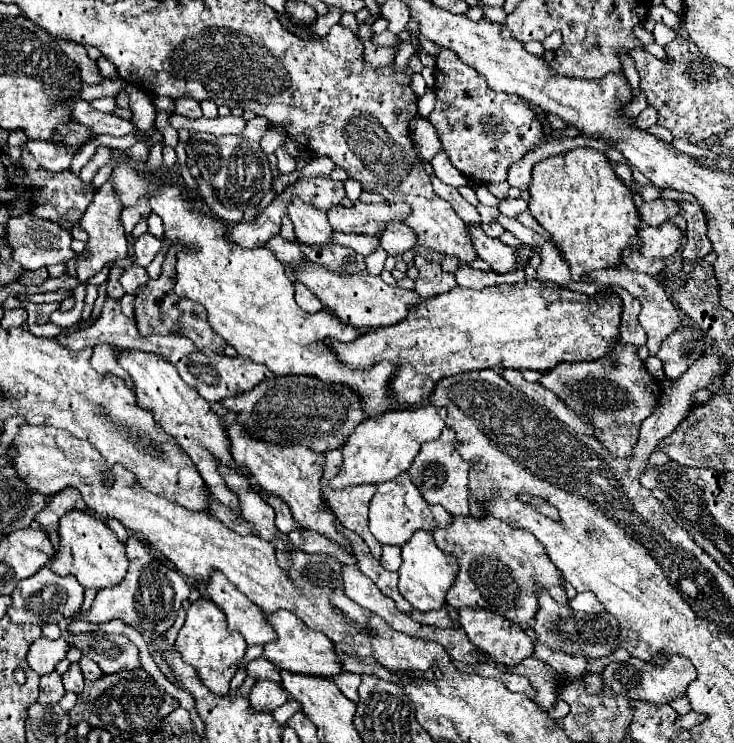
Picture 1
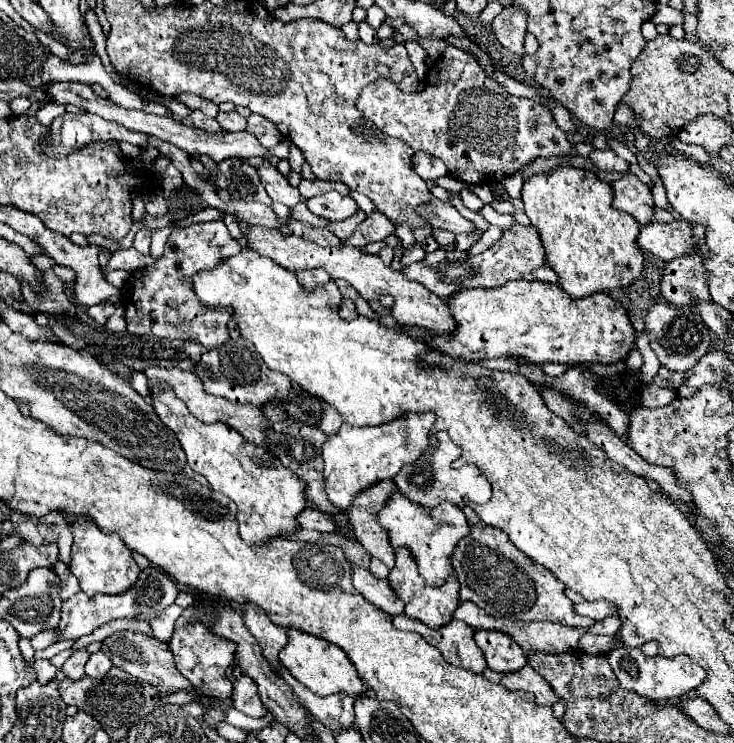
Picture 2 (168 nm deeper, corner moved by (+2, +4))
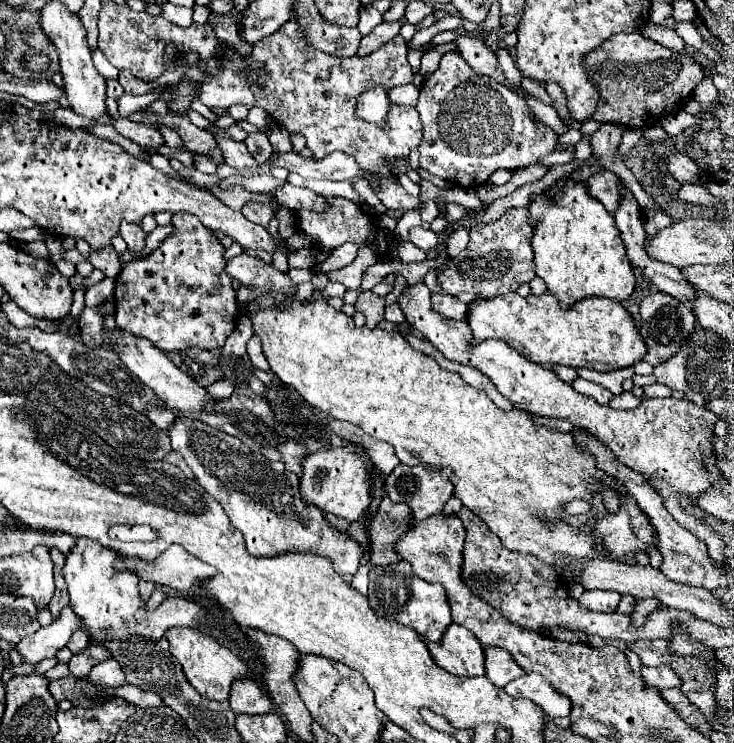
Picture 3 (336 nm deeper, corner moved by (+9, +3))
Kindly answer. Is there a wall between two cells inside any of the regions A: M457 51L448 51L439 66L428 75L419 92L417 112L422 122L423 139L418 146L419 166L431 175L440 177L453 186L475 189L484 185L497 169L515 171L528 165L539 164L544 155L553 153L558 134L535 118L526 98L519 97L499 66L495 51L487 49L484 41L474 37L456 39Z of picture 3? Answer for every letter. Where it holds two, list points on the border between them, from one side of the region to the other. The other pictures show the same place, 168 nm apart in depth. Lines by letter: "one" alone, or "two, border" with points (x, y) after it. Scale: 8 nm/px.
A: two, border (457, 50), (459, 55), (476, 72), (491, 76), (513, 90)

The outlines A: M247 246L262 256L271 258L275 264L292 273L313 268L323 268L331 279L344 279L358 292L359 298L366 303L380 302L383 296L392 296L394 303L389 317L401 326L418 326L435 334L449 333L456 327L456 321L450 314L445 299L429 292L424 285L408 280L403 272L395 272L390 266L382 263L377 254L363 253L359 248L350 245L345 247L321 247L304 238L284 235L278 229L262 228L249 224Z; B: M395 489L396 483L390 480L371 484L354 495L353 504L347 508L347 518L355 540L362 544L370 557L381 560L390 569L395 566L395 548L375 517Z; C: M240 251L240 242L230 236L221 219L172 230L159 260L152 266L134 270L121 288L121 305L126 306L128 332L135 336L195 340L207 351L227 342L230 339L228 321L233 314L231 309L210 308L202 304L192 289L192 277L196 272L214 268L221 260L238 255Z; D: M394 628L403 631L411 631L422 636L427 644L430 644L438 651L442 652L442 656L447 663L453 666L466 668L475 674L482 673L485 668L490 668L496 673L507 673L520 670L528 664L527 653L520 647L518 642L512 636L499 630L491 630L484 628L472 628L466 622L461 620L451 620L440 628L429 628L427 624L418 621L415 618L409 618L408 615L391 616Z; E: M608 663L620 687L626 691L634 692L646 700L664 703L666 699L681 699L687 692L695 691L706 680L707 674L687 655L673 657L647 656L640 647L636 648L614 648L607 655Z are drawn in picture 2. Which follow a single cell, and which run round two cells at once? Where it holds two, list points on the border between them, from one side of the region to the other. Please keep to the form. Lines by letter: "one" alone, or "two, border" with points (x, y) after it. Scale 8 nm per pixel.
A: one
B: one
C: one
D: two, border (475, 629), (472, 637), (481, 649), (487, 667)
E: one

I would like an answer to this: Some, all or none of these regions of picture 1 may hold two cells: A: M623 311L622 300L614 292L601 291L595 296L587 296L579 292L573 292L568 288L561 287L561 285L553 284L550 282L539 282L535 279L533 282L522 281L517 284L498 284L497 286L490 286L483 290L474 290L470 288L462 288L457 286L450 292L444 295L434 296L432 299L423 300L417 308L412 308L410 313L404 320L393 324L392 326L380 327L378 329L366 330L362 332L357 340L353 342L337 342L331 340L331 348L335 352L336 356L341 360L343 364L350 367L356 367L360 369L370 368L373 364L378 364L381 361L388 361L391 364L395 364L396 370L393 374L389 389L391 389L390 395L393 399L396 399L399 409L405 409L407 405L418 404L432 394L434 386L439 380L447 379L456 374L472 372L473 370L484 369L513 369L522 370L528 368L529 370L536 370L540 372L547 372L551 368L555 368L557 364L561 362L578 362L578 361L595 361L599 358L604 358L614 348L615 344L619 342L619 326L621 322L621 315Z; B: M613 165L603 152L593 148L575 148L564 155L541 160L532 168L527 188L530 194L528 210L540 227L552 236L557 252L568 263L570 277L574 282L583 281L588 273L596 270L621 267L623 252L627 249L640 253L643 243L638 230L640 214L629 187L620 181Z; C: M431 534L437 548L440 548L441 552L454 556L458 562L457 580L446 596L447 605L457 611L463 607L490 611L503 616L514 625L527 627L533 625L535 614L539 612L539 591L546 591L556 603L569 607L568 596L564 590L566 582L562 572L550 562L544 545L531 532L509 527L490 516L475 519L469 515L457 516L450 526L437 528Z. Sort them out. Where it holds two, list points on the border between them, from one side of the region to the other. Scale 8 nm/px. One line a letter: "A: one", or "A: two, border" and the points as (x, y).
A: one
B: one
C: one

